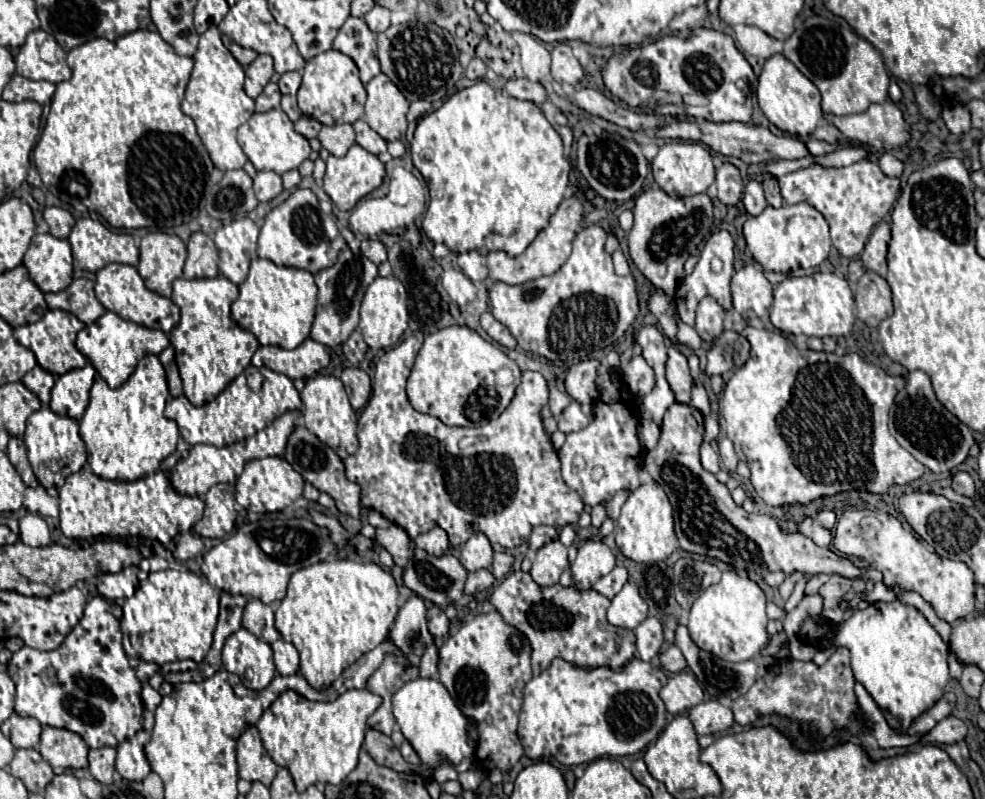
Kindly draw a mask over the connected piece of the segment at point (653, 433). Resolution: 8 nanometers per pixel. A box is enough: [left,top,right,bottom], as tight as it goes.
[638,419,660,451]

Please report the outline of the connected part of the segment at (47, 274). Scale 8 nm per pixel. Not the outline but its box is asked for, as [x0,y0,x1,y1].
[24,233,72,293]

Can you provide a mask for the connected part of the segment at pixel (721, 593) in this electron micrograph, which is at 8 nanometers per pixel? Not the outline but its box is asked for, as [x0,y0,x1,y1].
[688,571,768,661]

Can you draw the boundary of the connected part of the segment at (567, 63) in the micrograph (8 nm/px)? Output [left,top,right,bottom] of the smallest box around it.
[552,43,584,85]

